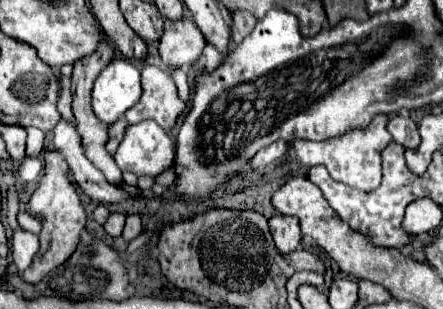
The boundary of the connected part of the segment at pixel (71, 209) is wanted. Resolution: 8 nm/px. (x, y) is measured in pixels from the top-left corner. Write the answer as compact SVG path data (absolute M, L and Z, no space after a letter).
M50 148L50 152L42 152L42 162L44 162L44 174L40 178L40 186L34 190L28 202L30 212L44 216L40 232L40 250L32 266L22 274L22 278L28 284L38 284L50 270L64 264L68 256L74 254L74 248L80 242L80 232L86 226L86 212L74 184L70 182L70 168L62 152L58 152L58 148Z

